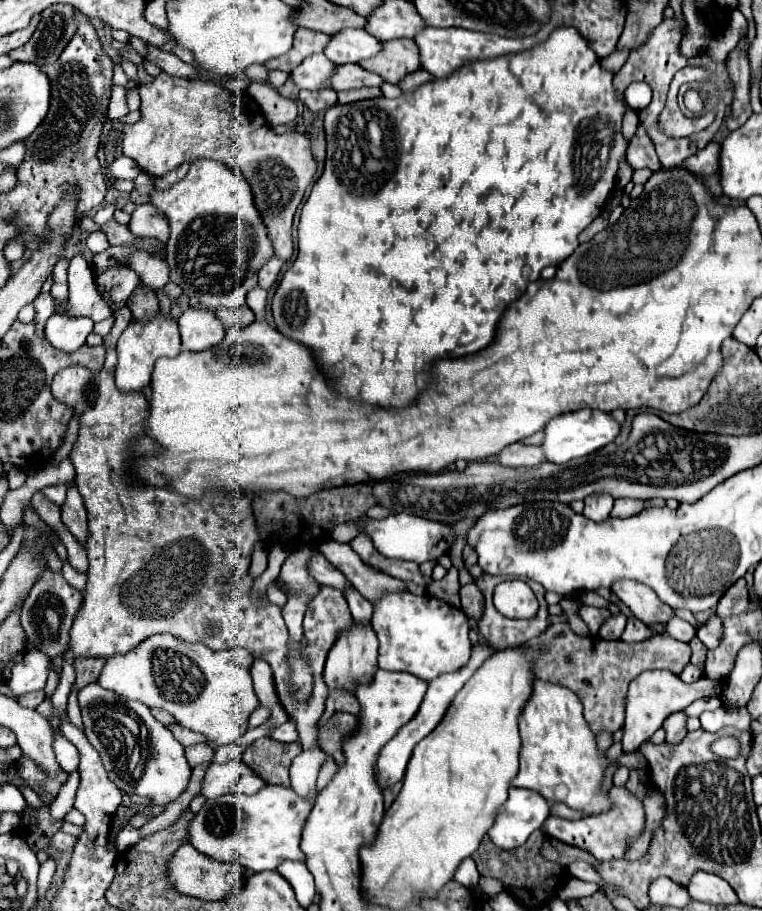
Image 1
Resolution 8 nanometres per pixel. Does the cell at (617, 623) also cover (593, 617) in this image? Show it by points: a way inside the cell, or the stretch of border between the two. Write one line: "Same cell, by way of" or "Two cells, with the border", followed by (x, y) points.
Two cells, with the border (598, 635), (598, 632), (600, 631), (602, 624), (611, 615)

